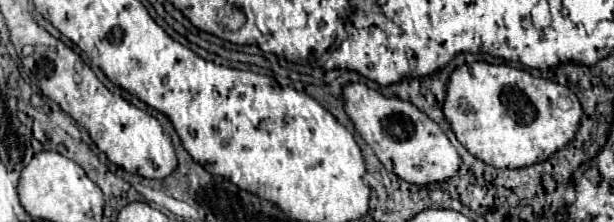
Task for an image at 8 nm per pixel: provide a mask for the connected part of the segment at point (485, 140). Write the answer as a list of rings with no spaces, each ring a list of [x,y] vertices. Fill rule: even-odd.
[[[475,61],[459,65],[449,81],[443,105],[457,141],[477,159],[493,167],[527,167],[549,159],[577,133],[583,117],[577,95],[559,83],[533,77],[525,69]]]

